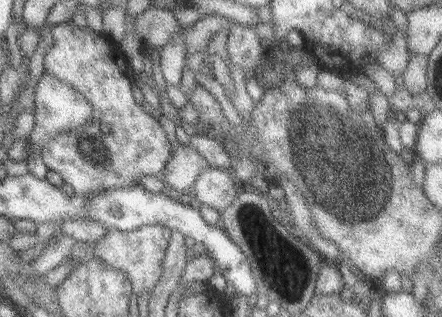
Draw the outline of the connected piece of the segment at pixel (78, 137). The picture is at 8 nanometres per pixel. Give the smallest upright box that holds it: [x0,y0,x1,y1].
[40,22,170,197]

